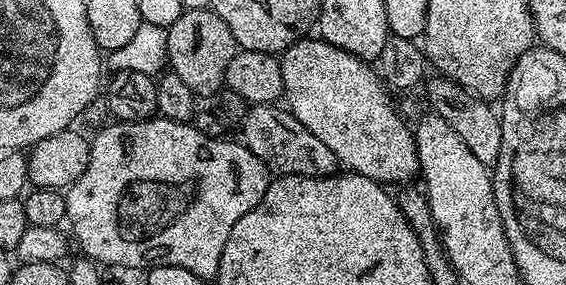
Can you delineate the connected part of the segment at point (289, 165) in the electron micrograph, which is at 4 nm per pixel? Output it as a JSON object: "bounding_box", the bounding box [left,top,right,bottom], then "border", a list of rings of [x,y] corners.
{"bounding_box":[242,104,337,177],"border":[[[276,104],[251,105],[242,121],[243,144],[252,150],[274,176],[324,177],[337,173],[335,154],[316,137],[289,109]]]}

